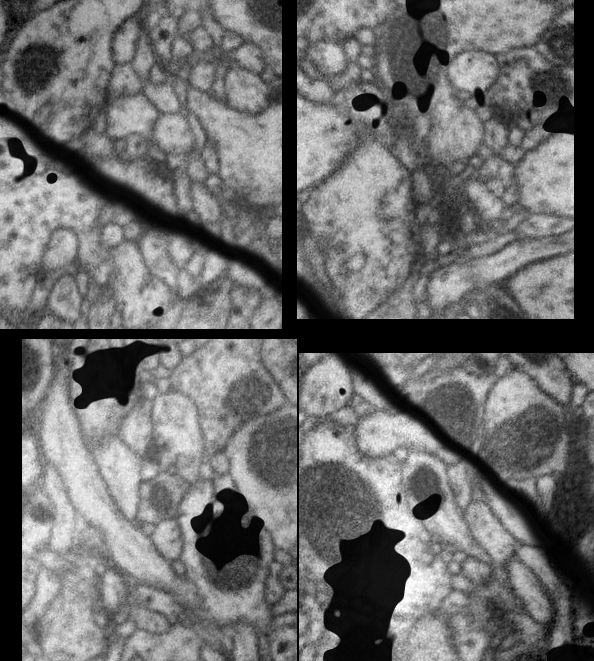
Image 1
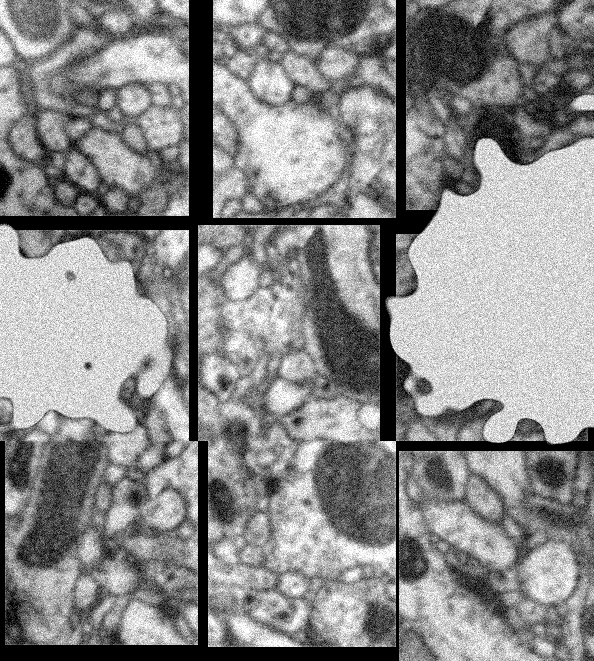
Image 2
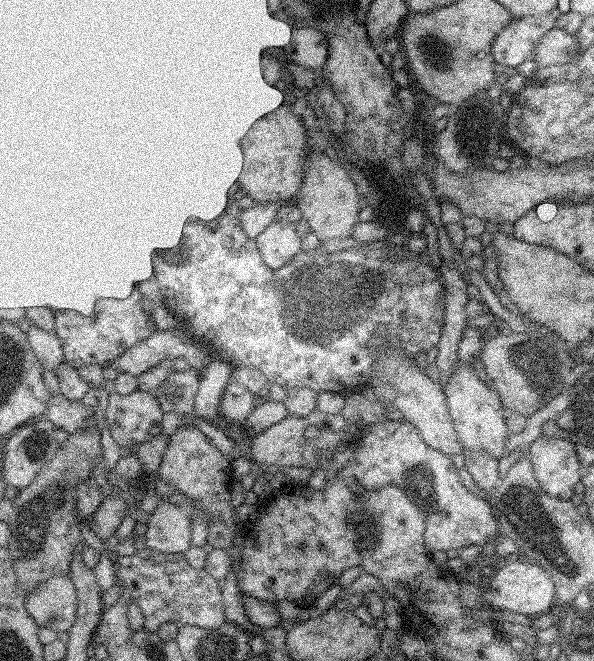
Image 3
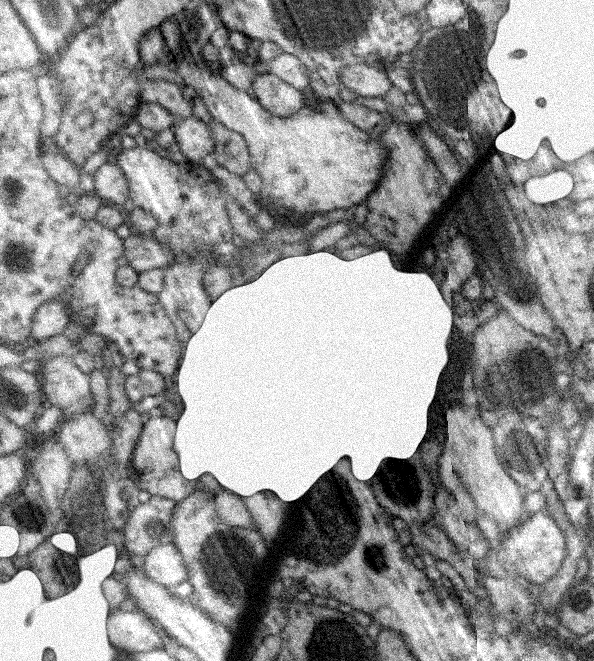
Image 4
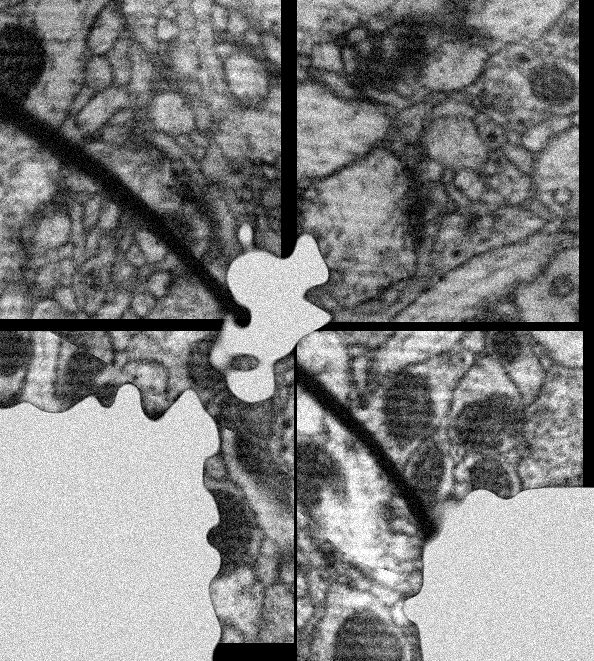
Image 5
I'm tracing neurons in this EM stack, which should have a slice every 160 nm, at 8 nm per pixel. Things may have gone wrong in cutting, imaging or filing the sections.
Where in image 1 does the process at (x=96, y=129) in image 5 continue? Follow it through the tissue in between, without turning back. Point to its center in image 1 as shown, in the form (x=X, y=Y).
(x=136, y=115)

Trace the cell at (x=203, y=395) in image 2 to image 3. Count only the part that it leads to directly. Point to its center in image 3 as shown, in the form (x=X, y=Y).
(x=237, y=402)

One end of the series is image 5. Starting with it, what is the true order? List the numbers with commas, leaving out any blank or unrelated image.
5, 1, 4, 2, 3

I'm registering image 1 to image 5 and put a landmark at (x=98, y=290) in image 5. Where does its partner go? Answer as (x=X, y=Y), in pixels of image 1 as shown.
(x=109, y=300)

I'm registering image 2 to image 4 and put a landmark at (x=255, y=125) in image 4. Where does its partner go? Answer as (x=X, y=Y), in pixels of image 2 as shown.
(x=252, y=116)

